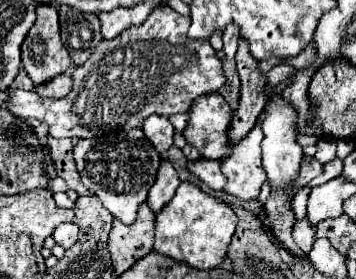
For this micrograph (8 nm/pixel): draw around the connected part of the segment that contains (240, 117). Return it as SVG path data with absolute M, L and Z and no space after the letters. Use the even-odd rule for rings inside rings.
M244 38L238 40L236 66L242 80L242 90L240 106L234 112L230 126L232 144L240 142L254 128L258 116L264 112L266 106L266 74L262 70L258 72L258 60L252 58L248 42Z

